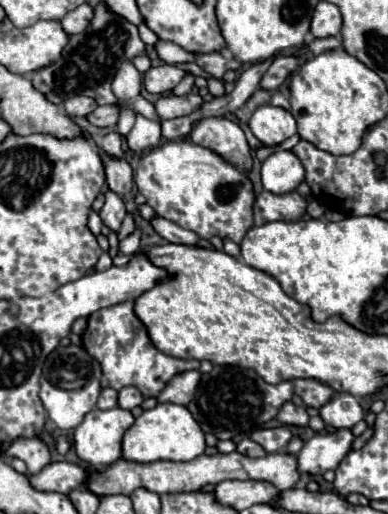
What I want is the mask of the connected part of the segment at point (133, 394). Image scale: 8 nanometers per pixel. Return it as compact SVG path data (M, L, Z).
M125 386L119 390L119 406L123 410L131 410L135 406L139 406L143 402L143 396L139 394L139 390L135 386Z

